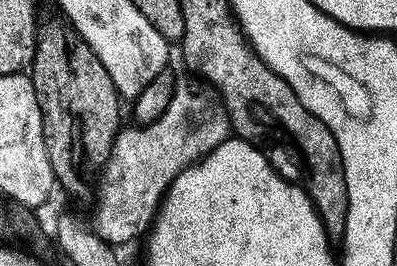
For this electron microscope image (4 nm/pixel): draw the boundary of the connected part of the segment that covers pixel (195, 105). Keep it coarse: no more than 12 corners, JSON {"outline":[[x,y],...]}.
{"outline":[[177,80],[157,121],[116,134],[94,232],[147,230],[179,173],[229,140],[220,94]]}

